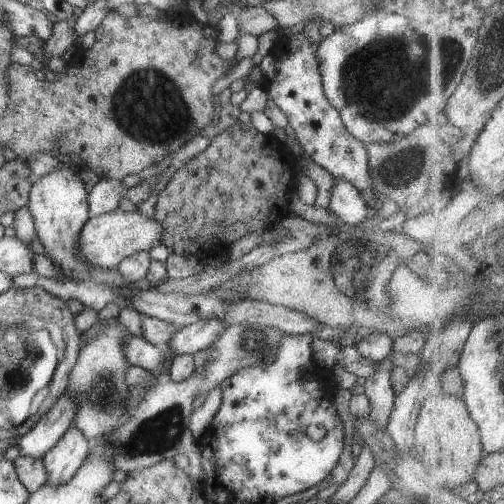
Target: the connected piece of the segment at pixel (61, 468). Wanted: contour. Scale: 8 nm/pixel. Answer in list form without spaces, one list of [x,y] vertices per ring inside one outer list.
[[[76,426],[67,427],[61,438],[42,458],[47,477],[45,483],[56,485],[71,478],[88,452],[88,442],[84,434]]]

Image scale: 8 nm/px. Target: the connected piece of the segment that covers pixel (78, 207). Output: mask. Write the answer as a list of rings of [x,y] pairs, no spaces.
[[[65,165],[58,166],[43,176],[33,177],[26,206],[32,214],[36,236],[50,257],[52,264],[57,265],[61,274],[64,274],[71,281],[93,281],[100,285],[107,285],[111,289],[119,289],[120,286],[131,284],[125,282],[120,285],[117,281],[117,274],[111,272],[111,269],[94,267],[78,257],[79,231],[90,217],[86,194],[81,179],[71,171],[70,167]]]

